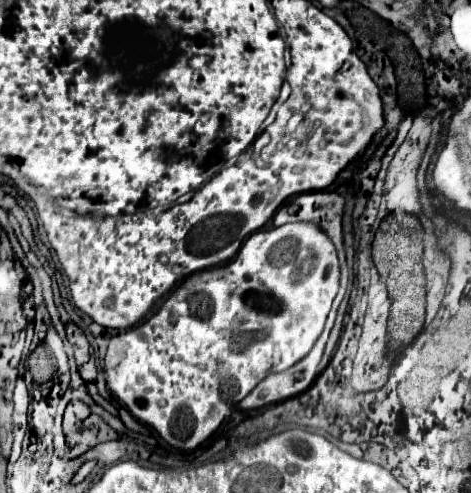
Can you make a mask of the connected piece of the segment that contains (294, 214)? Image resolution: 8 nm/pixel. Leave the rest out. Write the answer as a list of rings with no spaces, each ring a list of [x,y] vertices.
[[[315,191],[315,193],[303,193],[287,203],[281,205],[281,209],[273,217],[273,225],[285,225],[285,223],[315,223],[321,227],[321,231],[327,233],[327,237],[333,241],[339,251],[343,249],[343,237],[341,237],[341,215],[343,215],[343,197],[337,193],[327,191]]]

